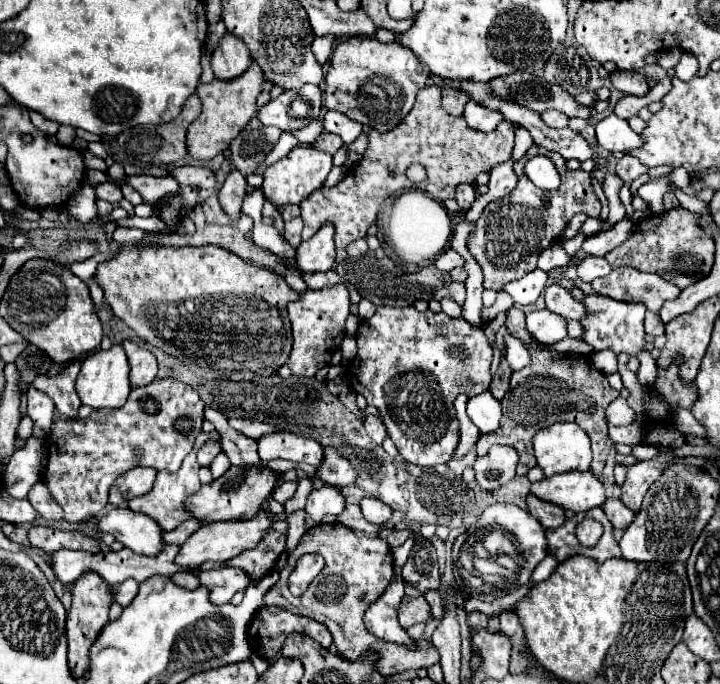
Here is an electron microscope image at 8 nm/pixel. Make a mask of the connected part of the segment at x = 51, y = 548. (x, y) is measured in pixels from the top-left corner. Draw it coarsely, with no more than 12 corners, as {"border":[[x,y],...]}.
{"border":[[32,527],[30,545],[52,555],[60,549],[100,553],[80,531]]}

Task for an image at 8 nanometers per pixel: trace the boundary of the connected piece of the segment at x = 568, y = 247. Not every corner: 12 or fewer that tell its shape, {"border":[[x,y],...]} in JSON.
{"border":[[578,233],[572,239],[560,241],[566,255],[572,259],[582,247],[586,235]]}

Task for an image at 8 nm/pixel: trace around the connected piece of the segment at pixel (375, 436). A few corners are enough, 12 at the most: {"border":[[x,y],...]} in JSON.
{"border":[[374,415],[364,419],[364,429],[376,445],[386,439],[382,421]]}

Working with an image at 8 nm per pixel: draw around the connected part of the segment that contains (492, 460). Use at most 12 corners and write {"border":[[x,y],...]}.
{"border":[[508,445],[490,447],[474,463],[486,491],[514,479],[518,455]]}

